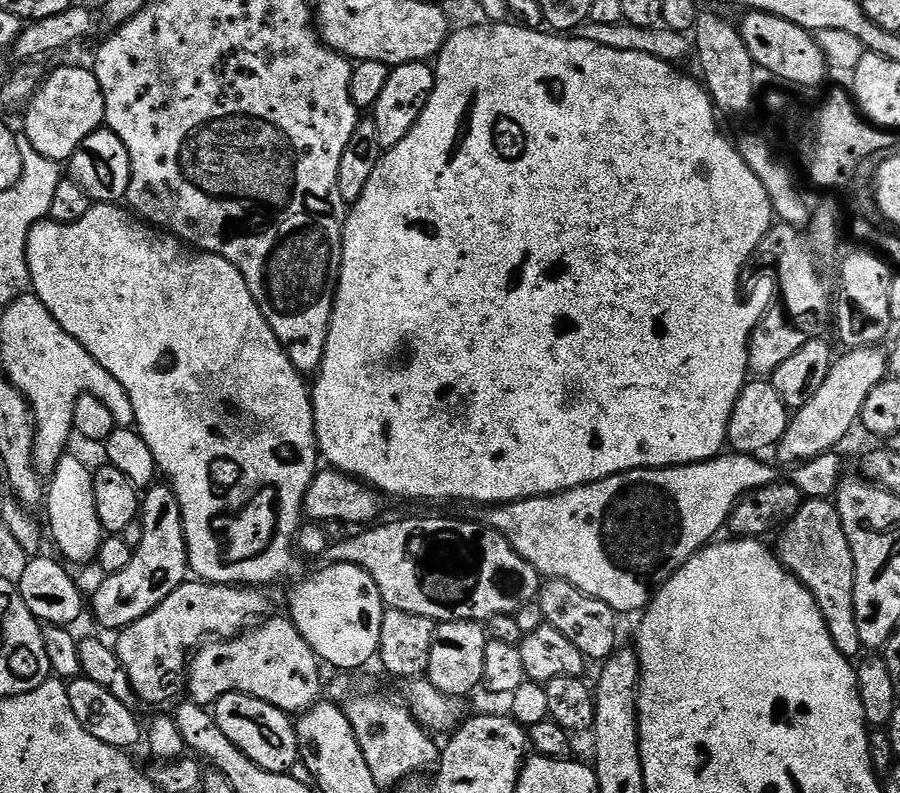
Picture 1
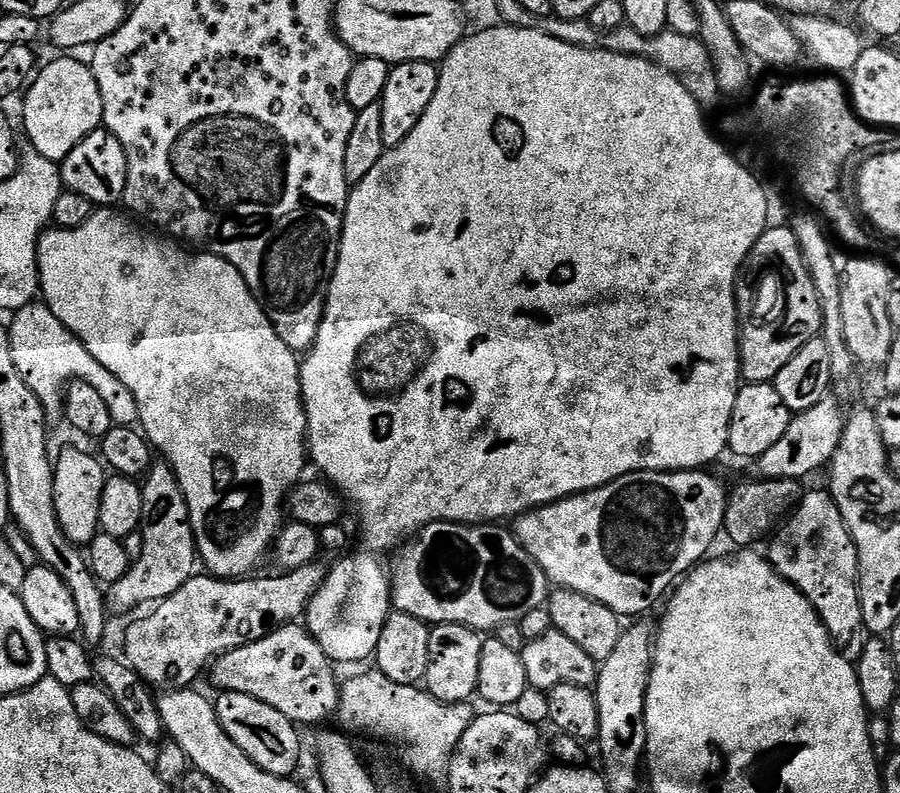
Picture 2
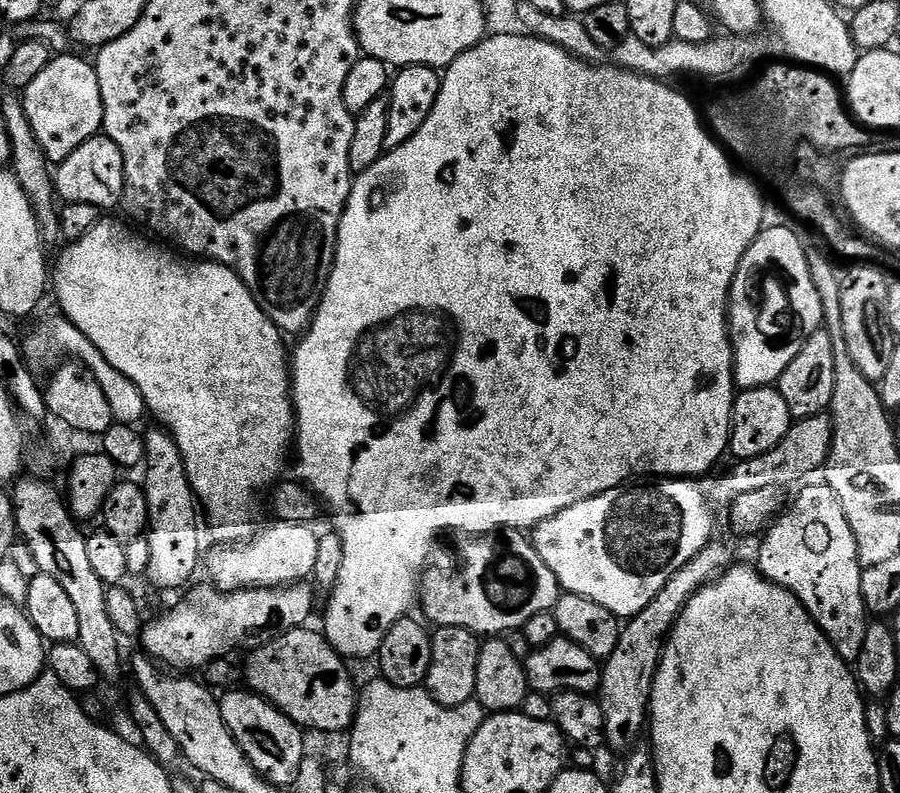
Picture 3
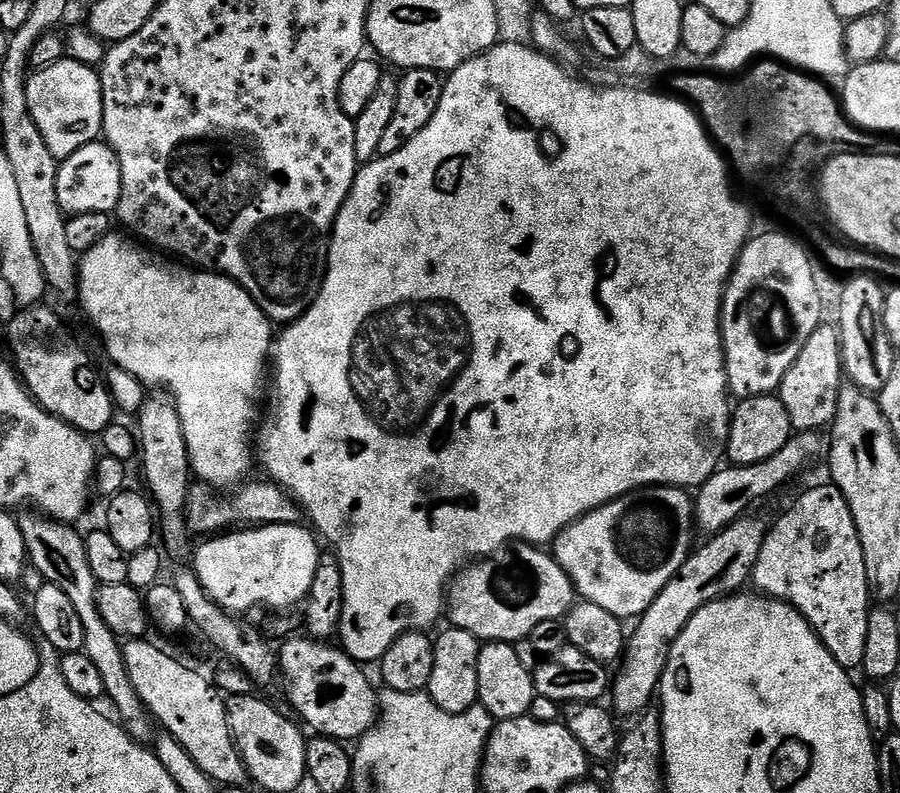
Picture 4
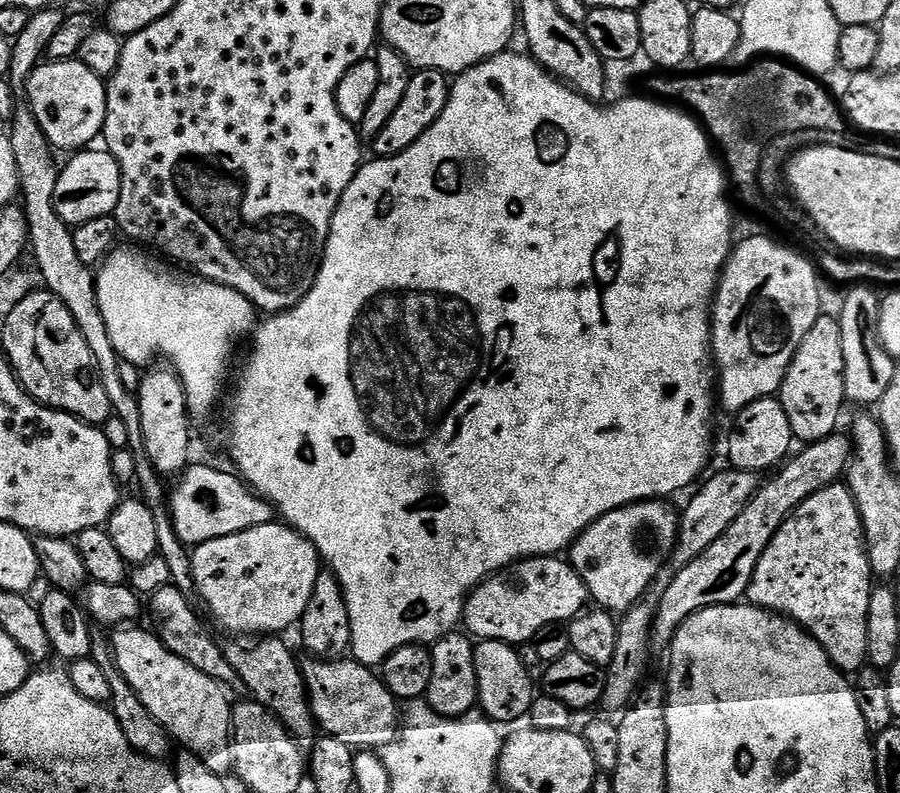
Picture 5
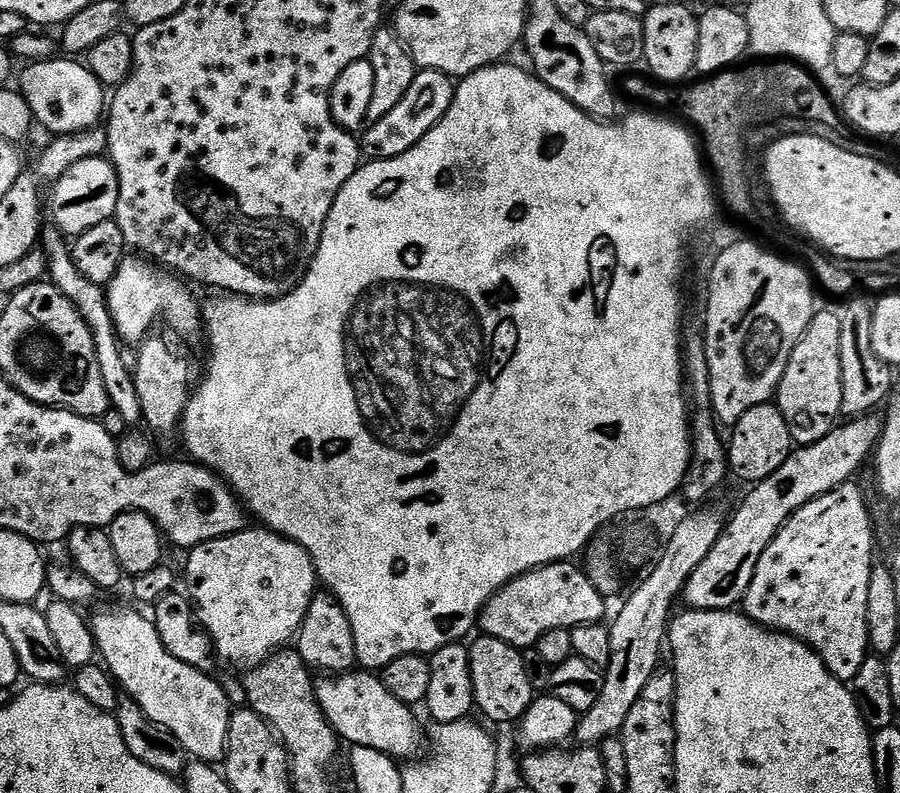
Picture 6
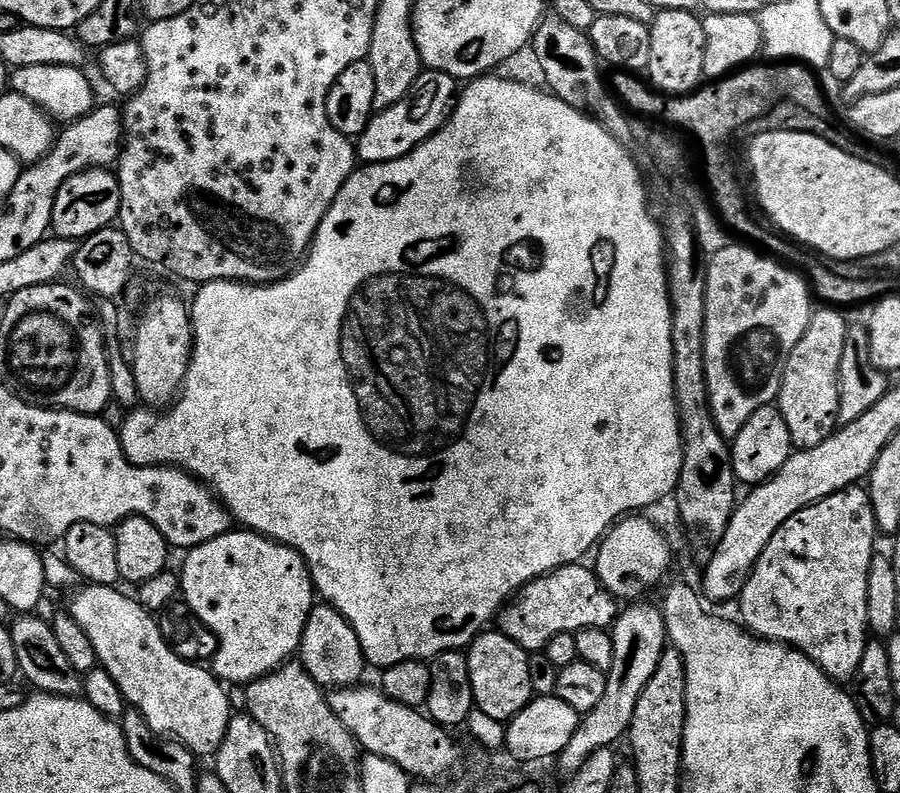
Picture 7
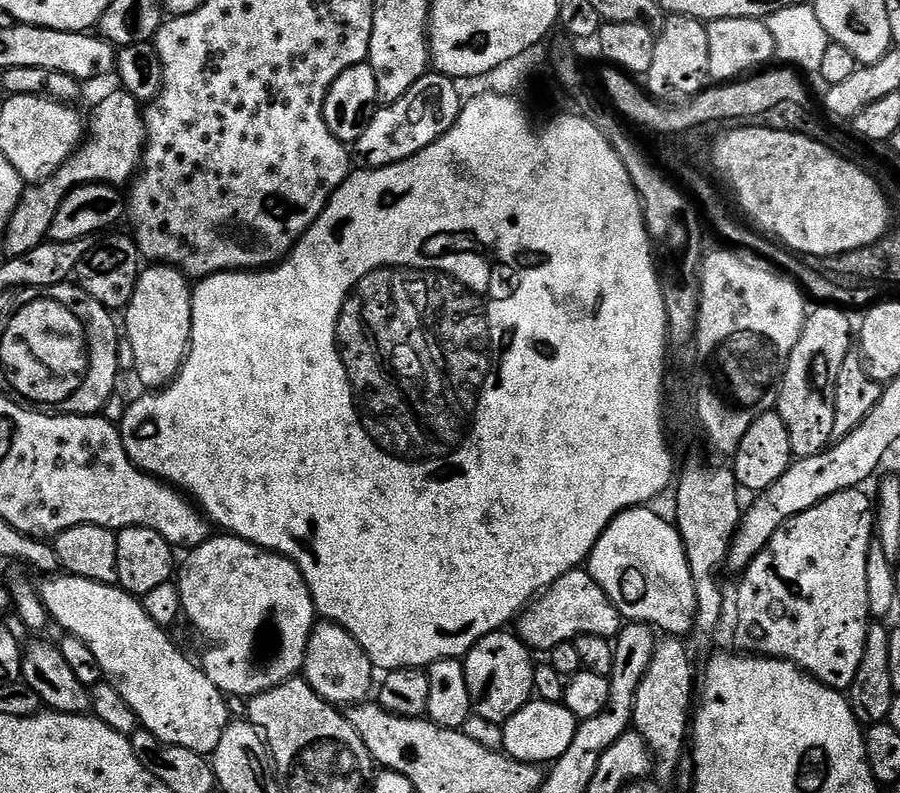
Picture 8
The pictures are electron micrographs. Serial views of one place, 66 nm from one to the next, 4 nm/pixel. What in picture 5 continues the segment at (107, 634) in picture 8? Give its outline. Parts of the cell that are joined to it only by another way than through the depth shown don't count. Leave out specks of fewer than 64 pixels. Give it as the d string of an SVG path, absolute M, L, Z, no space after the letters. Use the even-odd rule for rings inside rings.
M128 626L111 633L110 647L116 669L130 682L134 694L150 710L150 714L168 731L181 749L194 755L214 774L227 777L232 767L232 704L229 693L214 678L194 670L190 662L178 658L151 631L143 632L140 626Z

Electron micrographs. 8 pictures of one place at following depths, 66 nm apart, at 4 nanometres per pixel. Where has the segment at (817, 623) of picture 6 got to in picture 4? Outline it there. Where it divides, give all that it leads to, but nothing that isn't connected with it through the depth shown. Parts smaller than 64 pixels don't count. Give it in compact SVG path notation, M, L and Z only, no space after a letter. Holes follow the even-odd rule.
M825 482L809 492L804 492L792 504L785 516L776 520L776 525L767 529L762 550L752 567L751 583L756 583L755 591L768 598L789 604L818 634L818 638L834 654L843 668L859 669L866 654L866 626L870 611L866 562L862 554L862 542L858 538L856 523L848 505L848 499L835 484Z

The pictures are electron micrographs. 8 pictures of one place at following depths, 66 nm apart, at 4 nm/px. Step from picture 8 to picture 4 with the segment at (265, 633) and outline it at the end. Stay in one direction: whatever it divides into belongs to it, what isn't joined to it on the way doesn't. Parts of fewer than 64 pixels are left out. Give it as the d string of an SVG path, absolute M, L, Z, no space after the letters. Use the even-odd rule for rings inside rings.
M303 523L265 524L205 539L208 541L197 550L194 563L204 595L229 614L241 614L251 608L292 610L288 608L303 605L322 553L313 529L304 527Z

